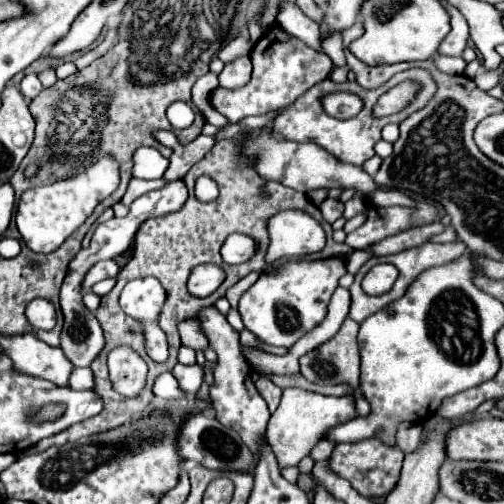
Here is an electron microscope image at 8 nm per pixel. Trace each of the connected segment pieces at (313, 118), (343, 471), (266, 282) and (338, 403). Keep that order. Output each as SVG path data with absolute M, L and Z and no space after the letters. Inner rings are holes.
M407 69L407 71L401 71L401 73L393 75L385 85L381 85L377 89L363 89L363 87L359 87L357 81L353 81L353 83L351 81L335 83L331 79L323 79L323 81L319 81L319 85L313 85L307 93L303 93L303 97L299 97L293 105L285 107L283 111L279 111L275 115L275 119L273 119L273 131L281 133L289 141L313 141L313 143L321 145L323 149L327 149L331 155L335 155L335 159L339 159L343 163L349 163L349 165L355 165L355 167L361 167L367 159L371 159L375 155L373 147L375 147L377 141L381 141L381 129L387 123L401 123L409 113L421 109L421 105L427 103L429 97L433 97L435 89L437 89L435 81L431 79L431 75L425 69ZM403 81L415 81L415 83L419 83L419 91L417 91L415 99L407 107L403 107L399 113L393 113L393 115L387 115L387 117L375 117L373 115L373 107L375 107L377 99L383 93L387 93L391 87L399 85ZM331 91L353 91L353 93L357 93L363 99L363 103L365 103L363 109L361 109L361 113L357 117L353 117L353 119L347 119L347 121L325 115L319 99L325 93L331 93Z
M367 439L361 443L347 443L347 445L335 445L329 467L335 475L343 477L351 483L351 487L363 495L363 497L383 497L387 491L391 491L399 481L399 471L403 463L403 453L399 447L387 447L379 439Z
M329 257L317 261L287 261L279 267L263 273L257 283L243 295L239 313L249 331L261 341L277 347L291 347L305 333L315 329L329 309L331 295L337 289L341 275L345 275L347 263L343 257Z
M301 387L283 389L281 405L271 415L269 425L267 425L267 441L275 453L275 459L279 461L279 469L297 467L299 461L305 455L309 455L309 451L321 439L325 429L339 425L339 423L345 423L345 421L351 421L355 415L357 413L355 413L355 405L353 405L351 395L327 397L327 395L313 393L313 391L307 391Z

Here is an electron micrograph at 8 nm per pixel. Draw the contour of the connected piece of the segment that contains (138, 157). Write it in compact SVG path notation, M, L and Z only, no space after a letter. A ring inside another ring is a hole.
M139 147L133 153L133 177L135 179L161 179L169 161L155 147Z

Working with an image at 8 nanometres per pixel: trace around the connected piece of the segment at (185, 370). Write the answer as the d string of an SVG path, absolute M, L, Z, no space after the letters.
M177 363L172 373L174 377L179 379L179 386L185 389L185 393L187 393L189 397L198 392L204 381L204 369L197 363L194 365Z

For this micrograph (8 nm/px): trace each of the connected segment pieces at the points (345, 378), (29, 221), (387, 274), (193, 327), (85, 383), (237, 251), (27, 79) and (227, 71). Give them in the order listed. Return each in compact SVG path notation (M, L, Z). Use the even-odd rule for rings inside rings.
M345 317L339 333L323 343L319 349L303 355L299 359L301 363L301 375L317 385L339 385L339 383L347 383L353 389L357 389L357 377L359 377L359 351L357 351L357 336L360 325L353 321L351 317Z
M103 157L97 163L89 165L85 173L75 175L73 179L57 181L47 187L33 187L25 191L17 205L17 229L29 249L36 253L49 254L62 243L93 213L97 203L109 197L119 185L119 163L111 157Z
M389 263L377 264L377 267L373 267L365 279L363 279L363 287L369 295L381 295L381 293L387 293L391 289L391 285L395 283L399 271L396 267Z
M187 319L187 321L181 321L177 325L179 329L179 337L181 337L181 343L191 347L191 349L207 349L207 341L205 341L205 333L201 331L201 325L197 319Z
M73 369L69 377L69 387L75 391L85 391L93 389L93 373L91 369Z
M233 233L221 247L221 257L227 265L245 263L253 253L255 253L255 241L241 233Z
M35 73L23 77L23 81L21 81L21 93L25 95L27 101L33 101L41 89L43 89L43 85L41 85L41 81L37 79Z
M249 55L245 57L239 57L237 61L233 63L227 63L223 67L223 71L219 73L219 85L221 87L227 87L227 89L237 89L241 85L245 85L251 77L251 60Z

